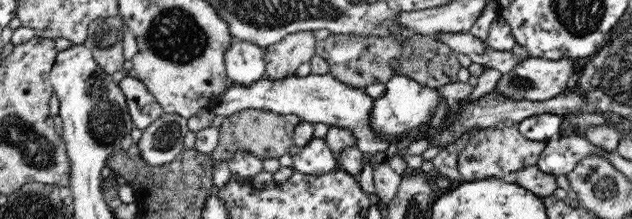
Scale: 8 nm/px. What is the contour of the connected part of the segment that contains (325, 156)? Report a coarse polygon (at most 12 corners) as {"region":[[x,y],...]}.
{"region":[[313,136],[292,168],[319,175],[339,168],[325,138]]}

